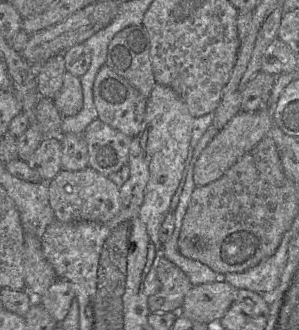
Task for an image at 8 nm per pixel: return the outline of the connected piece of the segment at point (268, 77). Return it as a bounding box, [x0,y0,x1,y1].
[241,71,276,112]

